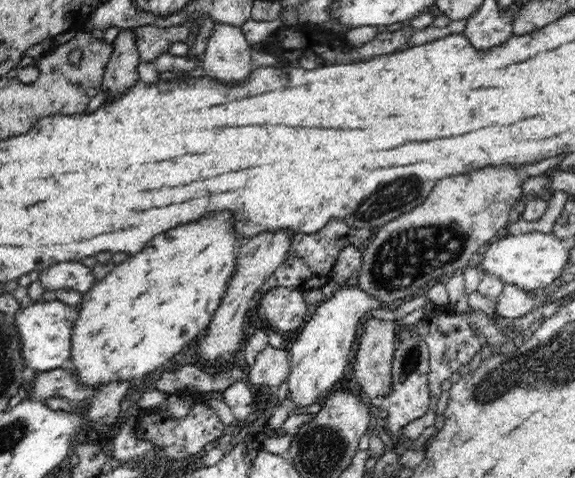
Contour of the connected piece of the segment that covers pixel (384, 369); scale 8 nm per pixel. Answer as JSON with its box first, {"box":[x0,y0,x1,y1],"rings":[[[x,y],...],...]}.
{"box":[349,317,396,399],"rings":[[[372,317],[365,322],[365,328],[359,338],[359,350],[355,363],[349,369],[353,378],[362,386],[363,396],[374,399],[386,395],[392,388],[392,360],[396,352],[396,321],[387,321]]]}

